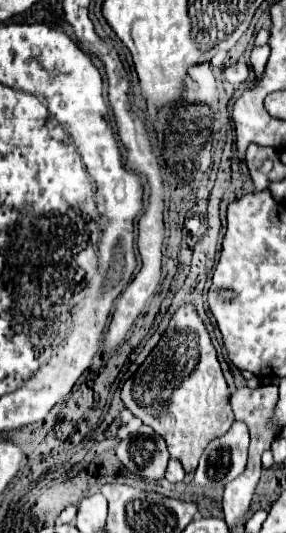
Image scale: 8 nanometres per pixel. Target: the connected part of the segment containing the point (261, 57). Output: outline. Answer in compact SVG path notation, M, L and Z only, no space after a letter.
M260 45L260 47L254 47L254 49L252 49L250 61L252 61L252 67L254 67L258 79L262 77L262 71L264 71L264 65L266 65L268 55L270 55L270 47L268 47L268 45Z

